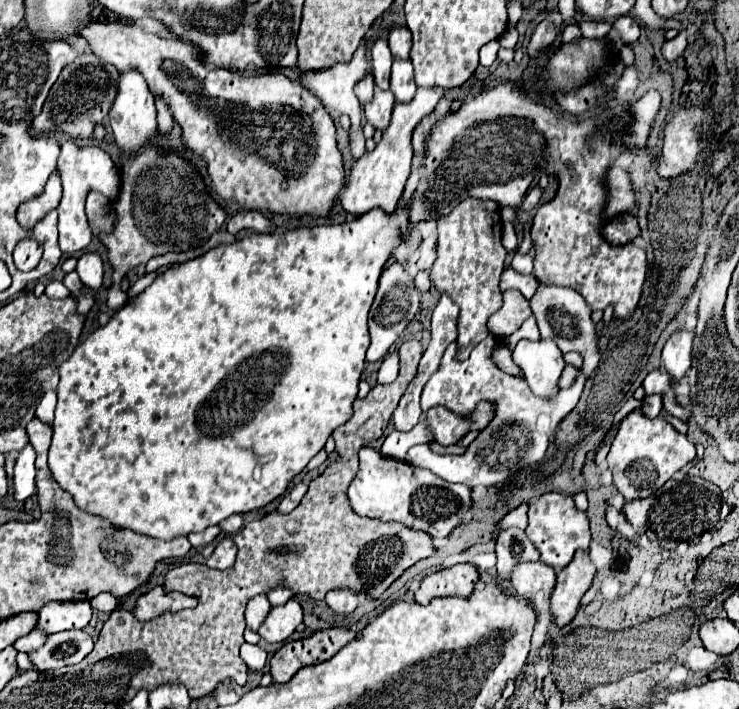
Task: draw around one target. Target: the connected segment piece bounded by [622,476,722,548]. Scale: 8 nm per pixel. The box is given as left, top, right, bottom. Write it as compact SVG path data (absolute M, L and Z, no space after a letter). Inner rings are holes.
M686 476L684 480L668 480L664 486L660 486L650 498L630 500L624 502L622 514L628 518L636 534L646 534L650 540L660 542L662 546L674 548L674 542L688 544L690 538L690 520L702 520L702 516L710 516L716 506L722 504L722 492L712 482L698 478L698 476ZM672 510L672 512L666 512Z

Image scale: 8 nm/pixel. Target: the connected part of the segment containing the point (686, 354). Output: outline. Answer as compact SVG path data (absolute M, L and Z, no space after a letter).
M686 328L676 330L668 342L664 344L662 350L662 368L666 368L666 372L670 372L672 378L682 380L690 368L692 362L692 338L694 334Z

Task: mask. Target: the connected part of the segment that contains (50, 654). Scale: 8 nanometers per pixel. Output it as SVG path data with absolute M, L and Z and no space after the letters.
M68 630L48 636L44 646L28 652L30 662L38 670L54 670L68 664L78 664L92 652L92 638L84 630Z

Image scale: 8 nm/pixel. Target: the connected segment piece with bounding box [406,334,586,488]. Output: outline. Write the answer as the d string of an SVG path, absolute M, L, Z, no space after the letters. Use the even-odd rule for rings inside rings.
M488 336L484 342L480 342L478 348L472 350L470 358L464 362L456 362L454 360L454 352L456 352L456 344L452 342L440 360L438 370L430 376L430 380L426 382L424 390L422 390L422 408L428 410L432 406L446 406L452 412L458 414L470 414L474 410L474 404L482 402L482 400L494 400L494 404L498 404L496 408L496 420L484 428L478 438L466 448L466 452L462 455L445 455L440 456L431 451L427 444L413 446L406 454L406 462L410 466L418 466L418 468L426 468L430 472L434 472L436 476L448 480L448 482L462 482L466 486L494 486L494 484L502 484L504 480L508 480L514 472L518 472L520 468L526 466L534 466L542 460L546 460L546 450L550 444L550 436L556 432L560 420L576 406L576 402L580 400L586 376L582 370L578 370L574 384L570 386L570 396L552 396L548 400L538 398L530 392L528 384L522 378L514 378L502 370L498 370L492 362L492 350L498 346L498 338L496 336ZM494 428L516 428L516 434L512 432L510 438L502 440L496 438Z

